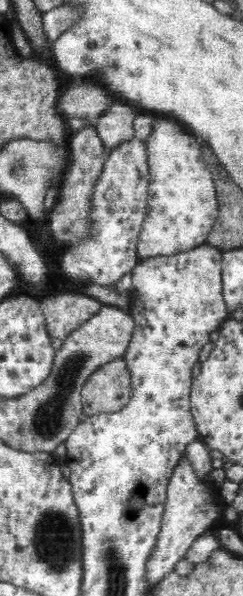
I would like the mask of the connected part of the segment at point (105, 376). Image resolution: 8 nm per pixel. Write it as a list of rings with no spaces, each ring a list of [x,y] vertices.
[[[126,361],[107,362],[92,373],[81,390],[83,413],[88,416],[124,408],[131,397],[131,376]]]

